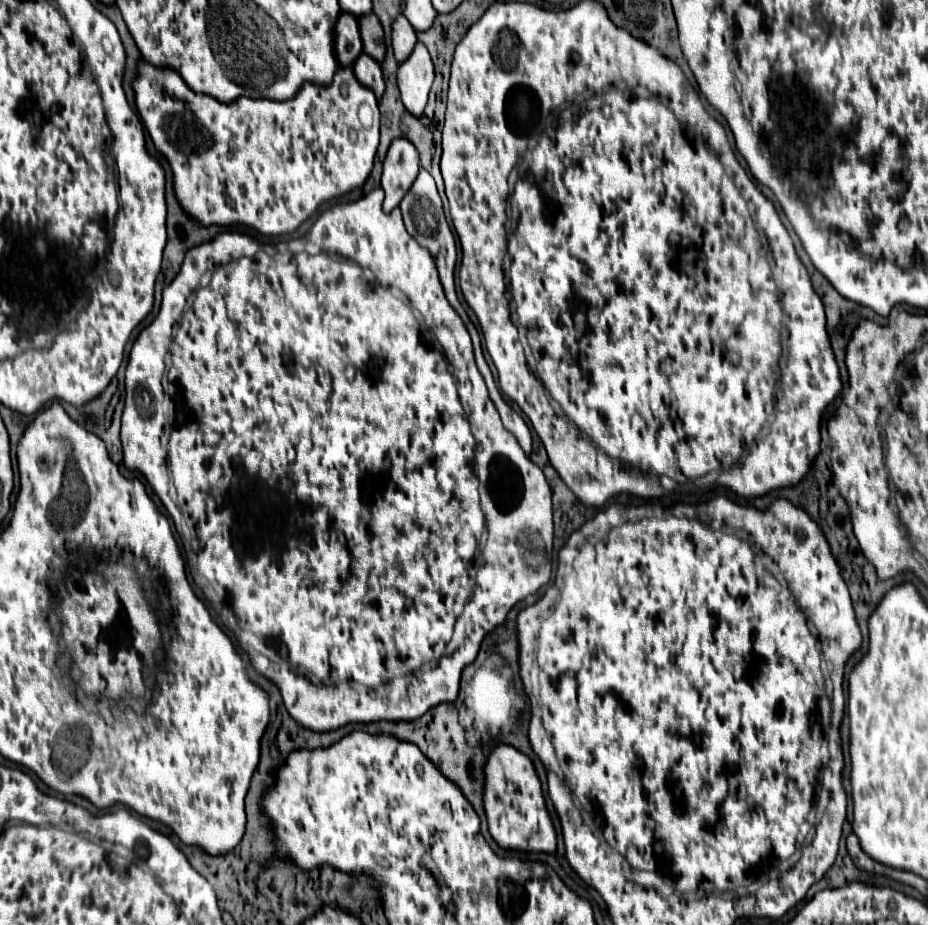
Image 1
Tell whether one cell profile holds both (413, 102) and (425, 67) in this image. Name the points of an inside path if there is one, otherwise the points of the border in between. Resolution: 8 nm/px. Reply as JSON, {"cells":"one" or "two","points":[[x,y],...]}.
{"cells":"one","points":[[419,77]]}

